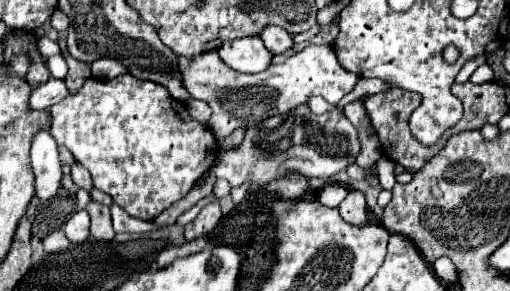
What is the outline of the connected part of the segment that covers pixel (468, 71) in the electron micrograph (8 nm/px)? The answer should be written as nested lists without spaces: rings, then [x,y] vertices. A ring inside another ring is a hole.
[[[481,54],[481,56],[475,56],[475,58],[471,58],[463,68],[461,68],[461,72],[455,76],[455,82],[467,82],[469,78],[471,78],[471,74],[485,62],[487,58]]]

